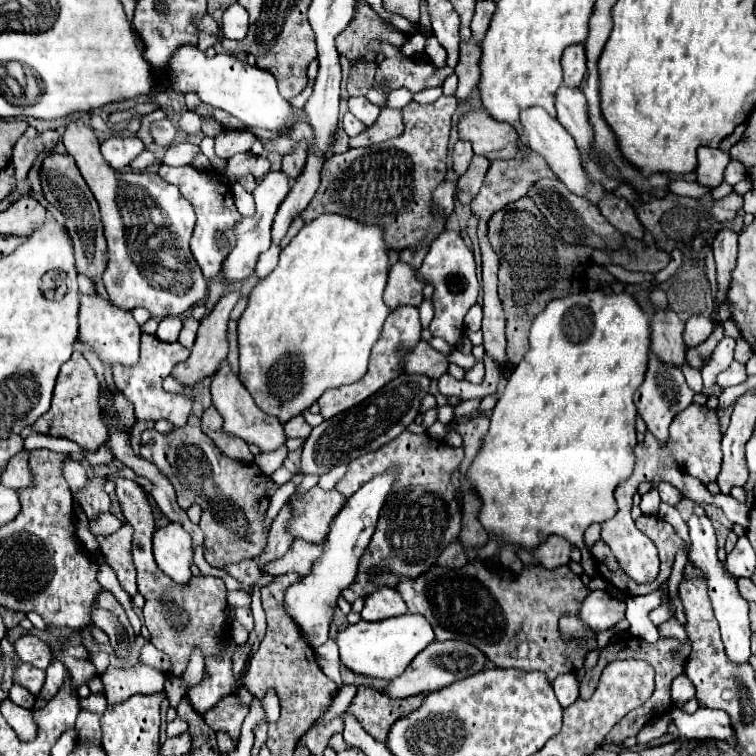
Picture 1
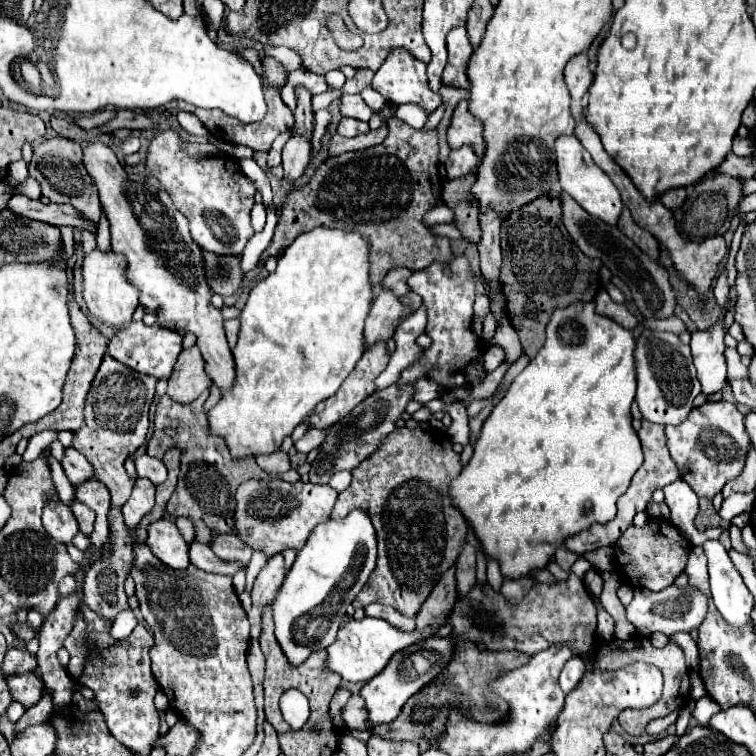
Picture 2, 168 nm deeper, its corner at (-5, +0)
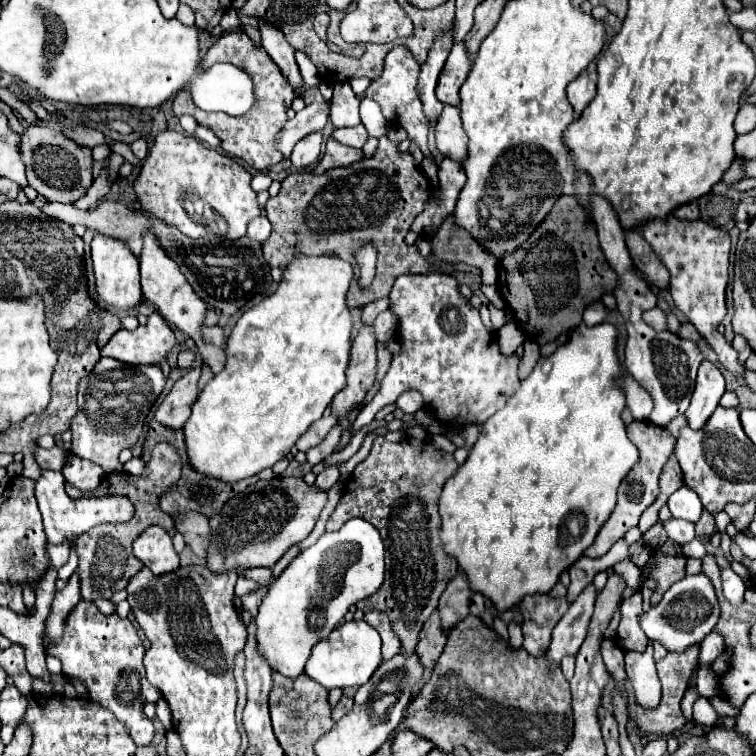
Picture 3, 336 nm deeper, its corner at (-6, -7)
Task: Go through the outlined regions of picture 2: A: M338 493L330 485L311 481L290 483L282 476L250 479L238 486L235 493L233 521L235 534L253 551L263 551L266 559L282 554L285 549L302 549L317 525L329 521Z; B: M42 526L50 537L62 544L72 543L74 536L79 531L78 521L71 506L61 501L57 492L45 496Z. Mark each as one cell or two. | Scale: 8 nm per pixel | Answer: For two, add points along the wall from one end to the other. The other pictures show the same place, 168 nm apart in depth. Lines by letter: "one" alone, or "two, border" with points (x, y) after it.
A: one
B: one

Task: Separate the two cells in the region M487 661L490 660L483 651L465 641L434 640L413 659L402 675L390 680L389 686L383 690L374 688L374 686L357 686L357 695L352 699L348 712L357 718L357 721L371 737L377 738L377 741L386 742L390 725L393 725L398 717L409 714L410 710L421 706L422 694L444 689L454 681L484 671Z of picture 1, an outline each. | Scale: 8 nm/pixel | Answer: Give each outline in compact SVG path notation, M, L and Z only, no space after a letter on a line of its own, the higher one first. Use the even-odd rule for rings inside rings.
M434 640L413 659L402 675L390 680L389 686L383 690L391 698L407 698L441 690L454 683L454 681L484 671L487 661L490 660L483 651L465 643L465 641L449 640L442 642Z
M357 686L357 695L349 705L348 712L352 713L363 729L377 741L386 742L390 725L398 717L409 714L421 706L422 695L407 698L391 698L384 690L374 686Z

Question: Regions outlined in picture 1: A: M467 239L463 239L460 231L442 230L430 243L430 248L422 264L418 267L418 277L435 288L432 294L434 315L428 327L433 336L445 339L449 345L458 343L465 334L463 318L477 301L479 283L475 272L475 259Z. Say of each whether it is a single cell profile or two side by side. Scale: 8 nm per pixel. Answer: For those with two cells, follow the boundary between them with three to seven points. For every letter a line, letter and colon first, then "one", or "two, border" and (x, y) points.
A: one

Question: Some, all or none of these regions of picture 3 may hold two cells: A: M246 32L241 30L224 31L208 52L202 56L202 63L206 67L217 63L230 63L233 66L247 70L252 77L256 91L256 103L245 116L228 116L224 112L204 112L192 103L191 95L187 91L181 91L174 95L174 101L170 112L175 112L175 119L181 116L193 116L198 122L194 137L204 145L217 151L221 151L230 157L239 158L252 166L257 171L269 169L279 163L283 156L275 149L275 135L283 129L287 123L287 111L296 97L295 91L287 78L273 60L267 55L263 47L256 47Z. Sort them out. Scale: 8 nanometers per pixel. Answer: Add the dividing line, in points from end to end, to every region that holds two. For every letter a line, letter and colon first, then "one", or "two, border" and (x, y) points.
A: two, border (198, 125), (205, 125), (214, 133), (220, 141), (221, 150)

